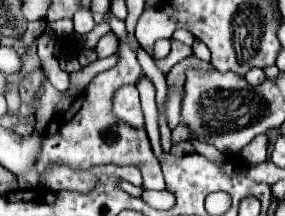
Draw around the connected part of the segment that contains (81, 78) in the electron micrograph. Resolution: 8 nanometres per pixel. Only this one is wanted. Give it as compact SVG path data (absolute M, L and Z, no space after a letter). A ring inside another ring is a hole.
M119 50L111 58L97 60L93 64L89 64L87 68L81 68L79 72L73 72L71 74L71 88L75 88L75 86L87 86L93 80L95 74L99 74L99 72L103 72L107 68L113 68L113 64L117 64L117 60L119 60Z

